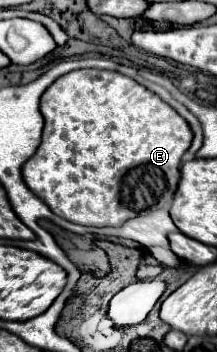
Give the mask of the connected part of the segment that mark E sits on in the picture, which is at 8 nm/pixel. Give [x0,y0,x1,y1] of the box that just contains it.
[22,69,192,227]

